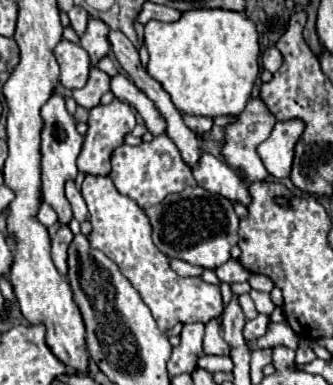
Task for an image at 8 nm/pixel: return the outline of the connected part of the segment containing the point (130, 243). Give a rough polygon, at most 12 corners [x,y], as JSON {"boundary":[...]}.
{"boundary":[[86,176],[92,248],[166,332],[222,312],[220,286],[178,276],[144,210]]}

